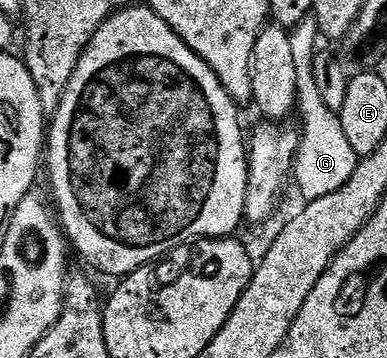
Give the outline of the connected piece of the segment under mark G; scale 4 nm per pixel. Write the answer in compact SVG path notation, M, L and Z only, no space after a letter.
M313 16L305 18L300 24L296 24L296 28L290 31L290 39L292 40L292 56L296 63L296 88L298 89L297 113L302 113L302 126L300 125L300 137L298 139L298 155L294 158L294 169L292 171L293 185L298 185L298 190L303 194L306 202L312 200L320 200L320 196L328 196L332 192L336 192L336 188L344 188L344 184L348 184L348 180L352 176L352 172L356 172L359 164L359 156L356 152L352 152L352 144L348 144L348 136L344 136L344 128L340 114L332 111L324 105L322 97L316 89L316 79L313 76L313 60L314 55L320 50L320 31L318 22Z

